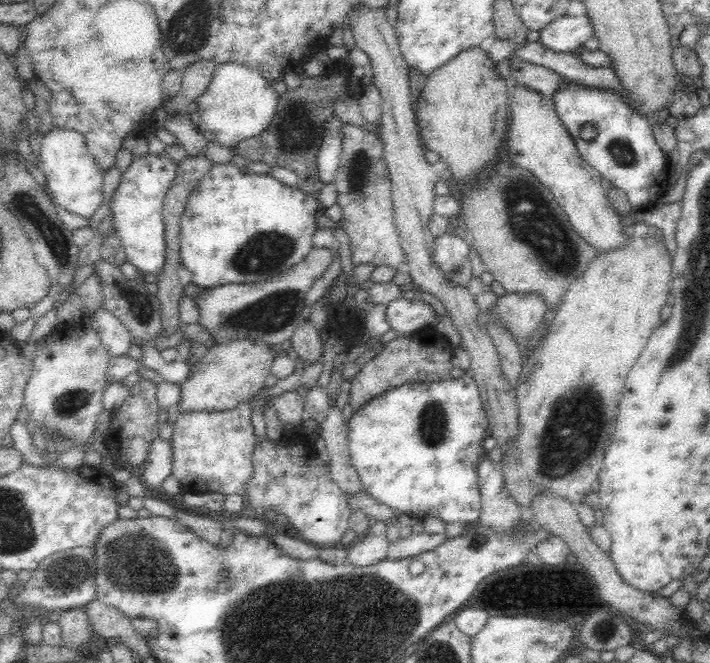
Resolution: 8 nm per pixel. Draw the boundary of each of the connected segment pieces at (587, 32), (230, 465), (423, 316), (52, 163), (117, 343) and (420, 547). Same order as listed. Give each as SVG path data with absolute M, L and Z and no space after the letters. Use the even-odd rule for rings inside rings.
M581 10L556 17L539 30L539 44L558 53L571 53L583 48L592 37L593 26Z
M299 357L295 360L294 374L278 379L272 388L262 388L253 399L242 402L234 409L213 411L184 411L173 424L172 441L172 476L182 485L184 492L219 492L240 494L244 497L250 488L250 480L254 474L254 450L257 437L252 426L252 409L255 405L264 406L275 397L289 391L295 391L301 384L304 368Z
M402 296L387 305L386 316L388 316L391 330L405 335L411 335L439 322L430 304L417 299L405 300Z
M54 127L42 136L40 168L55 202L78 216L90 218L104 203L102 182L104 173L96 166L84 137L75 130Z
M106 308L86 321L112 357L126 355L132 344L130 332Z
M420 532L420 534L412 533L407 538L399 538L397 542L390 543L386 560L398 560L411 556L418 556L423 552L434 550L436 546L444 543L448 538L446 534L428 534L428 532Z

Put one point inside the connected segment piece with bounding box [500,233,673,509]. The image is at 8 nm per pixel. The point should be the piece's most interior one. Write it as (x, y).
(607, 315)

